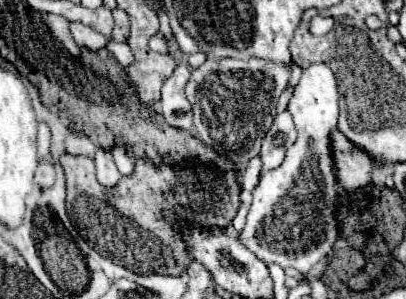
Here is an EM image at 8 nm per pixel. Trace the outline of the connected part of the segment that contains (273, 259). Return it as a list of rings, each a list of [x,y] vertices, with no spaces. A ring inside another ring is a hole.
[[[315,63],[303,71],[287,111],[293,115],[299,137],[287,151],[285,161],[277,169],[261,175],[239,241],[265,263],[295,267],[307,273],[339,239],[335,227],[335,171],[329,151],[329,133],[337,127],[339,117],[339,91],[329,65]]]

